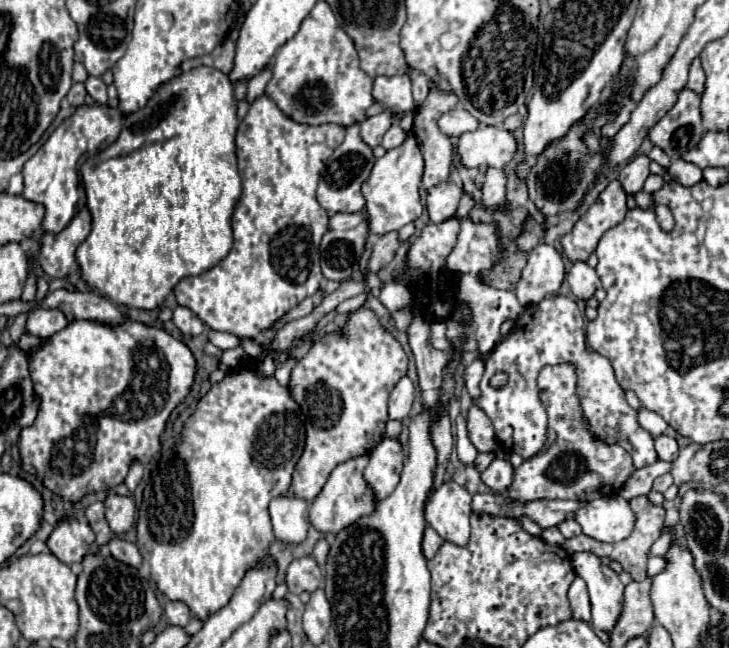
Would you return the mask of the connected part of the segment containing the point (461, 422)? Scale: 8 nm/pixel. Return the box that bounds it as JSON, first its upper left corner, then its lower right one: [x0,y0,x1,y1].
[455,416,477,464]

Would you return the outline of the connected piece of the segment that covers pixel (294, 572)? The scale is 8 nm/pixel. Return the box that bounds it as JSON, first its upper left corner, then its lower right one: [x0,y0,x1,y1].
[285,556,323,594]

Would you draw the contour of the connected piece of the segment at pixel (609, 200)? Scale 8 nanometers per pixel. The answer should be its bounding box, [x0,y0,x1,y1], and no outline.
[563,180,625,262]

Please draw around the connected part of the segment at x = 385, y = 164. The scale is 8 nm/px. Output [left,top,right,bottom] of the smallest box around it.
[363,134,423,234]

